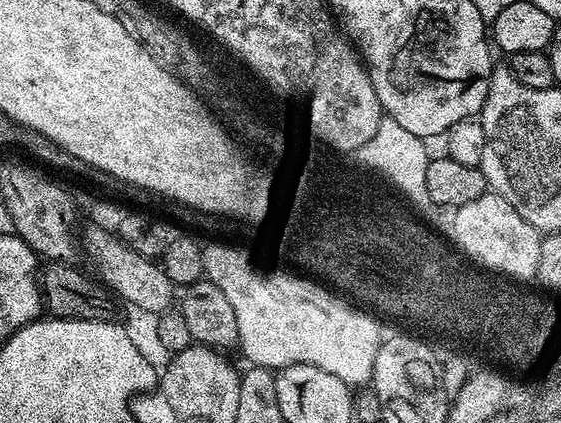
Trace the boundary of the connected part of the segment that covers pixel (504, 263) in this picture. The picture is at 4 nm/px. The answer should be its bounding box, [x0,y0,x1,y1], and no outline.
[451,192,543,280]

